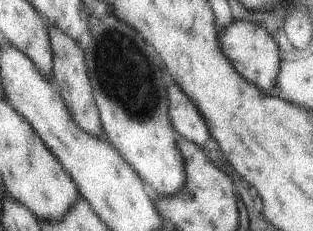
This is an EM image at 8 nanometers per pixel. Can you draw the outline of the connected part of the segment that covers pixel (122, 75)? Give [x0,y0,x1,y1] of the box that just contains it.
[80,17,186,197]

